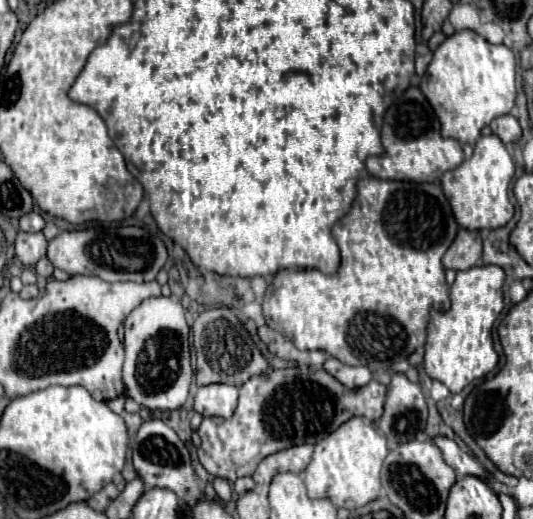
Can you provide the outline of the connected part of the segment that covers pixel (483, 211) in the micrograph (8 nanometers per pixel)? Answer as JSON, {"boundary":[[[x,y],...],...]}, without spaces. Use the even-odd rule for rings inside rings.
{"boundary":[[[496,135],[480,137],[474,145],[474,155],[462,165],[442,175],[442,189],[446,199],[450,199],[450,209],[454,211],[454,219],[464,229],[498,229],[504,227],[512,215],[514,207],[508,199],[508,187],[514,177],[514,161],[508,155],[504,143]]]}

